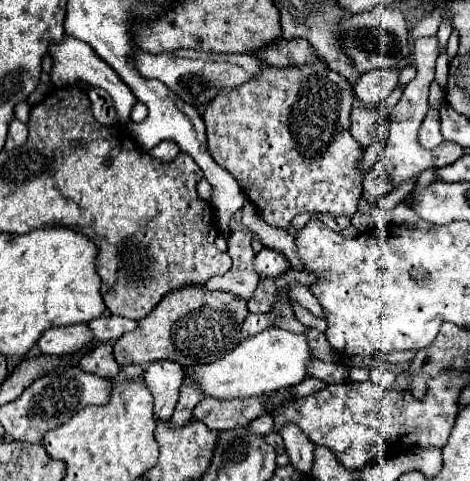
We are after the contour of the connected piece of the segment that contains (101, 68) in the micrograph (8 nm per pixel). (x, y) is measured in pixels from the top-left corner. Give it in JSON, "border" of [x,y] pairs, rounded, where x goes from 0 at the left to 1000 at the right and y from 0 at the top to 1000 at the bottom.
{"border":[[[138,73],[134,85],[104,94],[104,114],[113,119],[109,168],[113,168],[117,181],[138,181],[143,173],[155,177],[160,168],[181,168],[194,181],[215,181],[215,185],[223,185],[240,202],[240,214],[245,214],[245,227],[249,227],[253,243],[266,247],[266,252],[274,252],[279,227],[283,227],[283,218],[287,218],[291,206],[279,198],[279,185],[249,160],[249,152],[181,85],[168,85],[160,77],[143,77]]]}

